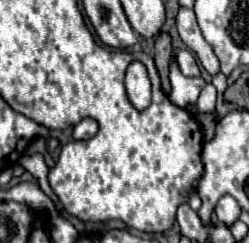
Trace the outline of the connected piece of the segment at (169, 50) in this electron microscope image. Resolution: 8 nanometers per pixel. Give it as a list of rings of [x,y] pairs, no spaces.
[[[159,34],[155,40],[155,66],[159,70],[161,76],[161,86],[163,92],[169,94],[171,84],[169,84],[169,62],[173,58],[173,44],[171,44],[171,36],[169,34]]]

